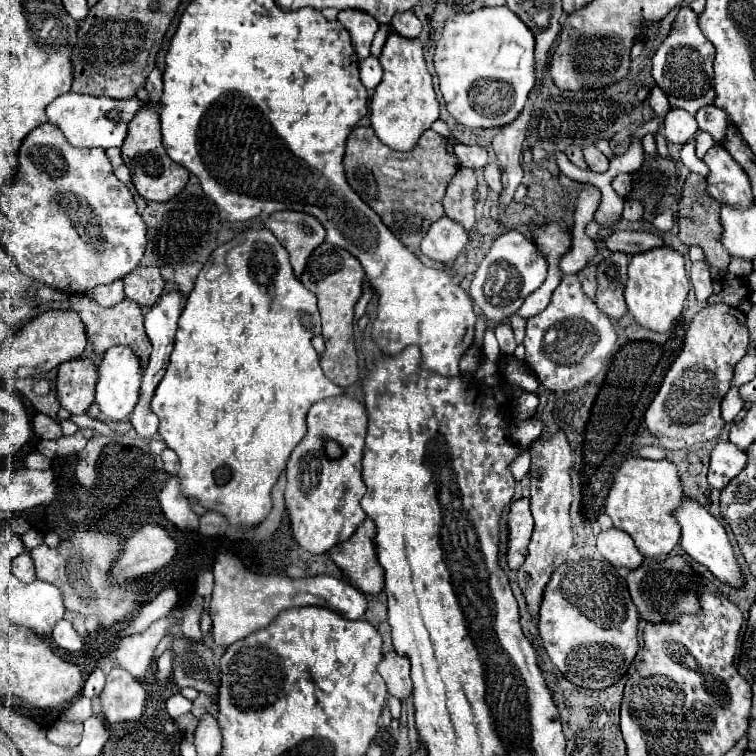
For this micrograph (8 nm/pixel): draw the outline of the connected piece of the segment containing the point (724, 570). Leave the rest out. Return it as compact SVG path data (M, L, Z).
M684 498L682 506L676 510L676 520L682 528L682 538L680 538L680 546L684 548L684 552L704 564L722 584L730 586L730 588L736 588L736 590L742 590L744 584L746 584L746 578L740 570L740 564L738 560L734 558L734 552L732 552L732 546L728 542L728 536L726 536L726 530L722 528L722 524L704 508L700 506L696 500L690 500L690 498Z

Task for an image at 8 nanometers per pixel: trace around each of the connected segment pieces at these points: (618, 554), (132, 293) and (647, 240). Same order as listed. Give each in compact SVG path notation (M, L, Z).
M618 528L598 534L598 550L612 566L624 566L628 570L638 568L644 560L632 538Z
M136 268L124 280L124 294L138 306L152 306L162 296L164 280L158 268Z
M616 230L606 238L606 246L614 252L620 250L624 254L638 254L638 252L646 252L650 248L664 246L664 240L656 234L650 234L650 232L622 232L622 230Z

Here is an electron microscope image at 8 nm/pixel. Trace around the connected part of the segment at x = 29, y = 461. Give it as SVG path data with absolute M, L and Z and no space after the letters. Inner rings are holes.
M32 452L32 454L28 454L28 456L26 456L24 464L26 464L28 468L48 470L48 468L50 468L50 464L52 464L52 460L50 460L50 458L46 458L46 456L44 456L44 454L40 454L40 452Z

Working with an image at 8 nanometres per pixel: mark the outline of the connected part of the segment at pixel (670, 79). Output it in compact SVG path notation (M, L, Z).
M682 6L670 34L660 44L652 58L652 78L658 88L662 88L670 100L672 106L686 106L690 114L696 114L702 106L708 106L714 102L714 46L708 38L704 38L698 16L688 8Z

